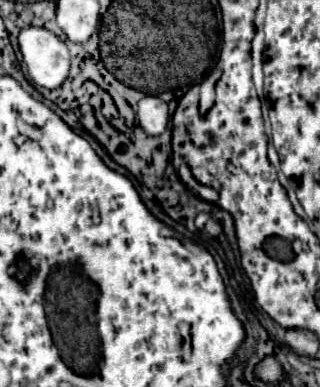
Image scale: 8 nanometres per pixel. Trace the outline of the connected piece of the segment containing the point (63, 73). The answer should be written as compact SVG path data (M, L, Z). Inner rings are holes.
M26 27L18 35L22 59L36 85L56 89L64 83L70 69L66 43L44 27Z

